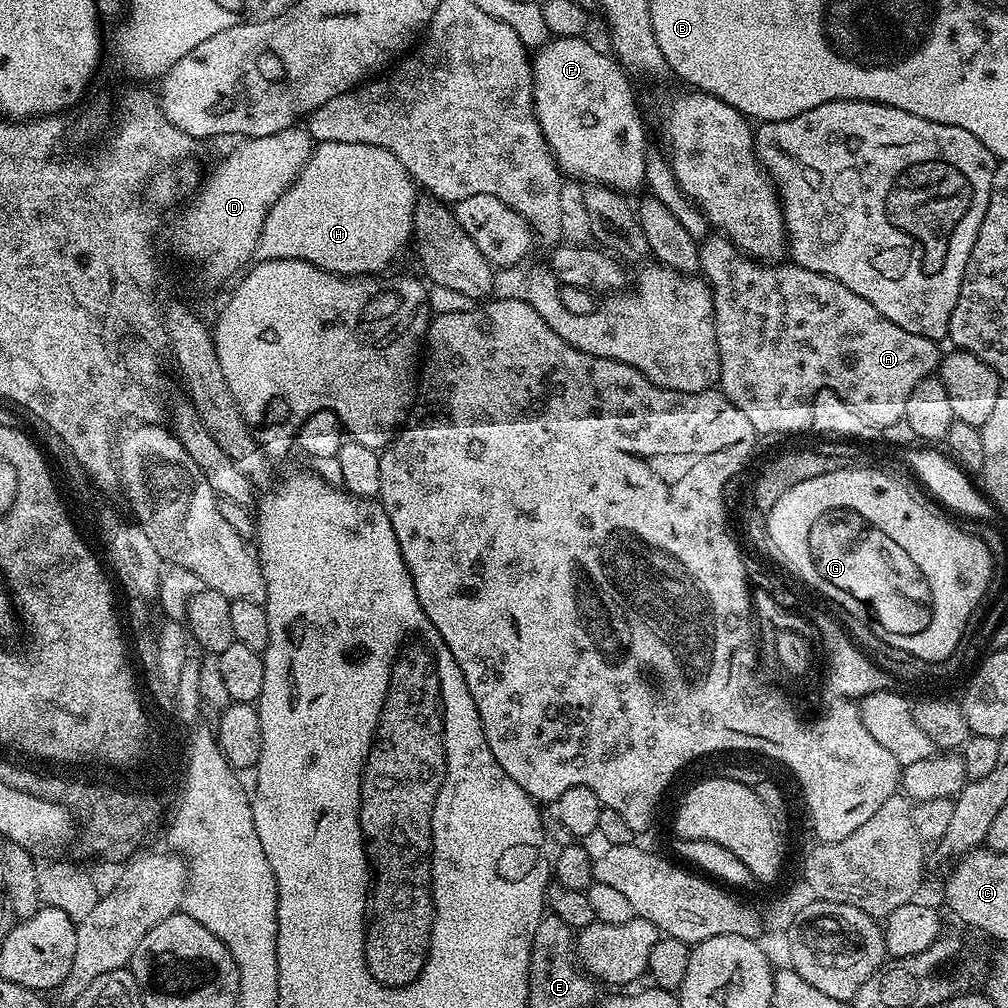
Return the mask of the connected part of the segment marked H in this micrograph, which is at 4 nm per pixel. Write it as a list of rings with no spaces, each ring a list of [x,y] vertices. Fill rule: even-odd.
[[[326,142],[316,144],[298,178],[274,202],[262,234],[258,238],[255,259],[305,260],[327,272],[339,276],[371,276],[385,271],[384,267],[404,248],[404,243],[414,236],[412,215],[418,203],[417,185],[411,176],[390,154],[390,150],[355,144],[354,142]]]

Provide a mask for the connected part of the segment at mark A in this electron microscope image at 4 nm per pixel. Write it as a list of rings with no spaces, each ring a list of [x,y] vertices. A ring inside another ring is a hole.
[[[712,234],[699,245],[700,266],[699,271],[703,279],[708,281],[708,287],[712,289],[712,318],[716,322],[716,341],[718,342],[718,354],[720,355],[720,379],[719,391],[724,393],[725,398],[734,402],[742,414],[746,414],[750,426],[761,436],[788,436],[791,432],[808,432],[811,429],[812,400],[823,388],[828,388],[834,394],[840,396],[856,412],[861,421],[873,424],[876,430],[893,425],[894,422],[904,419],[906,410],[906,398],[918,386],[918,382],[925,380],[939,369],[942,359],[941,345],[937,341],[926,338],[922,334],[910,334],[910,330],[902,330],[902,326],[894,326],[866,298],[858,298],[854,290],[846,290],[842,282],[830,278],[826,274],[818,274],[814,270],[806,270],[802,266],[791,262],[761,262],[745,256],[740,249],[735,248],[731,242],[719,235]]]

